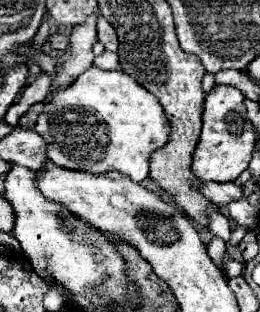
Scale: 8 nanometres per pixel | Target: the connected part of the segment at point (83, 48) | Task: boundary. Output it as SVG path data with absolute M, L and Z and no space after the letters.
M88 19L88 23L82 23L80 27L74 27L70 33L70 49L66 53L58 55L36 55L36 51L28 45L22 47L24 53L36 59L36 63L42 67L44 73L52 75L52 85L48 95L44 97L42 103L48 103L52 99L52 91L66 89L80 73L92 67L94 53L92 45L96 43L96 19Z

